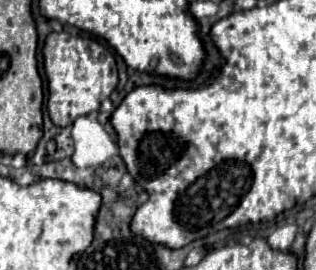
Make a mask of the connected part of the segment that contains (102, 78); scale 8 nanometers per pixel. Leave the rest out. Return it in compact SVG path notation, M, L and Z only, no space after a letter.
M66 31L50 33L44 39L42 55L44 55L44 73L48 79L46 107L52 123L58 127L66 127L76 117L98 111L100 103L108 99L108 95L114 91L118 83L116 61L112 53L96 39L84 35L70 35Z

